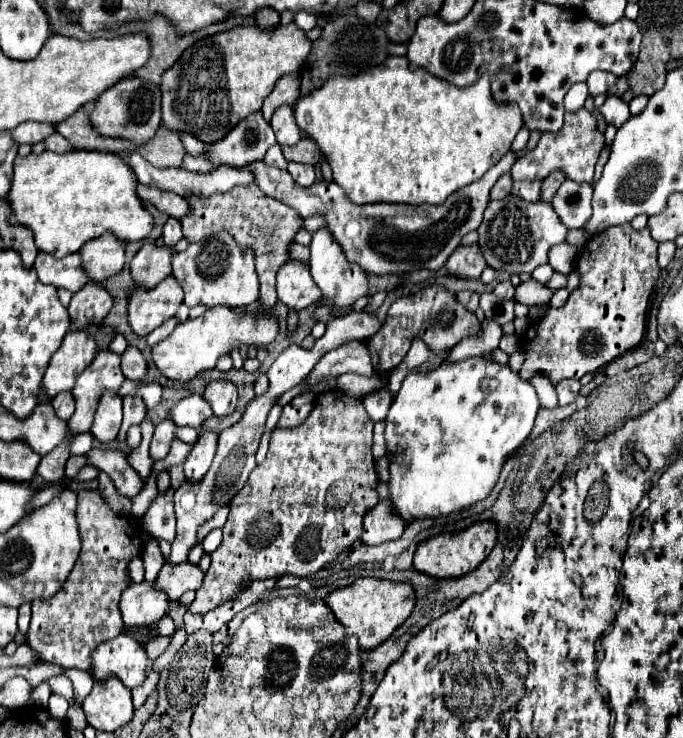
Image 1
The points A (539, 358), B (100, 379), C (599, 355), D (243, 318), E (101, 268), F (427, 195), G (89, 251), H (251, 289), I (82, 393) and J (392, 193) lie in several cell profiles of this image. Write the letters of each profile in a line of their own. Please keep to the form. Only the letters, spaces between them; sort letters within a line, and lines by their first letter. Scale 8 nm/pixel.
A C
B I
D
E G
F J
H

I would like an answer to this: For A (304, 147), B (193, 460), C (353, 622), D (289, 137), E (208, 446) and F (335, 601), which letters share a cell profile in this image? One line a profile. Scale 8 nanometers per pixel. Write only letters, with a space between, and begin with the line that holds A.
A
B E
C F
D

